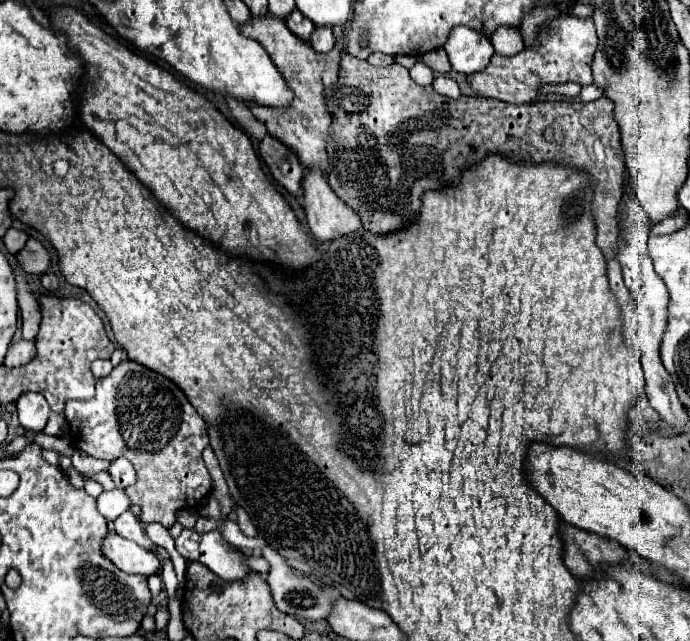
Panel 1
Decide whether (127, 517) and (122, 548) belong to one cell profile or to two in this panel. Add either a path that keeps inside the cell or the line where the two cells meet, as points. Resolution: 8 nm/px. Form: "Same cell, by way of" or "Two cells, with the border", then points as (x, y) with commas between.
Two cells, with the border (116, 533), (125, 539), (138, 543), (147, 551), (152, 551), (155, 555), (161, 557)

